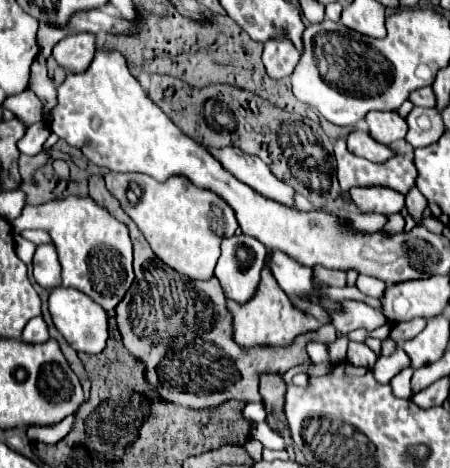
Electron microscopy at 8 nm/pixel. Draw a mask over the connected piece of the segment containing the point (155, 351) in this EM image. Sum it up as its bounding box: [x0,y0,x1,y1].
[90,175,336,409]

